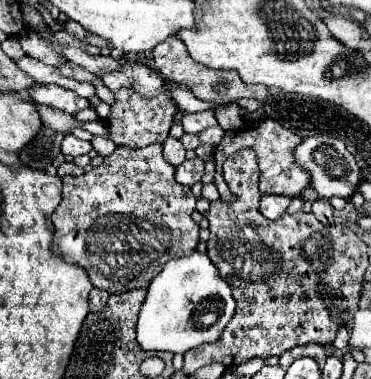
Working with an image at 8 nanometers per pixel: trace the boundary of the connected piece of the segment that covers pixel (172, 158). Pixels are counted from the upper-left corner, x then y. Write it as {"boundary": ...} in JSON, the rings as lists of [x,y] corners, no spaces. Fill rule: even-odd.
{"boundary":[[[166,138],[166,142],[164,142],[164,160],[166,162],[170,162],[172,166],[180,166],[186,160],[184,154],[186,154],[186,150],[182,148],[180,140]]]}

